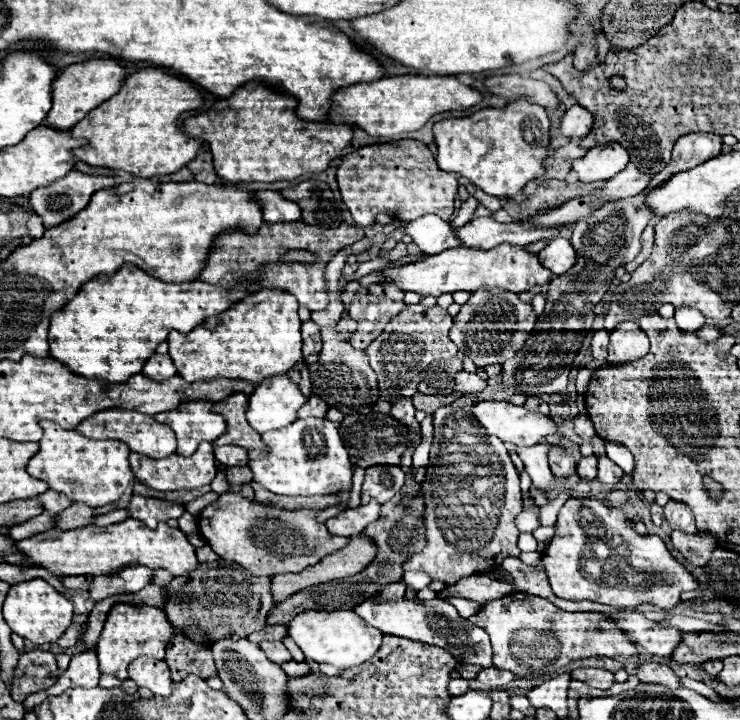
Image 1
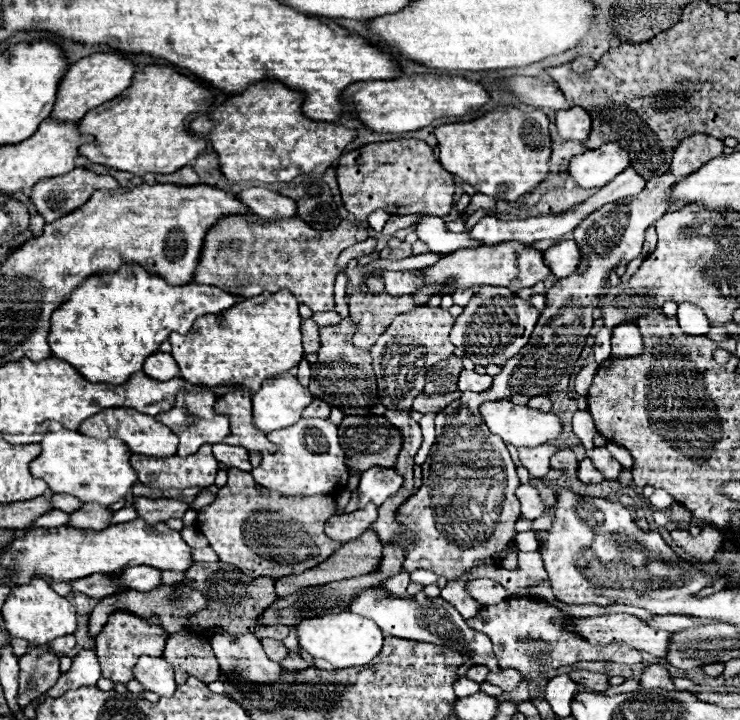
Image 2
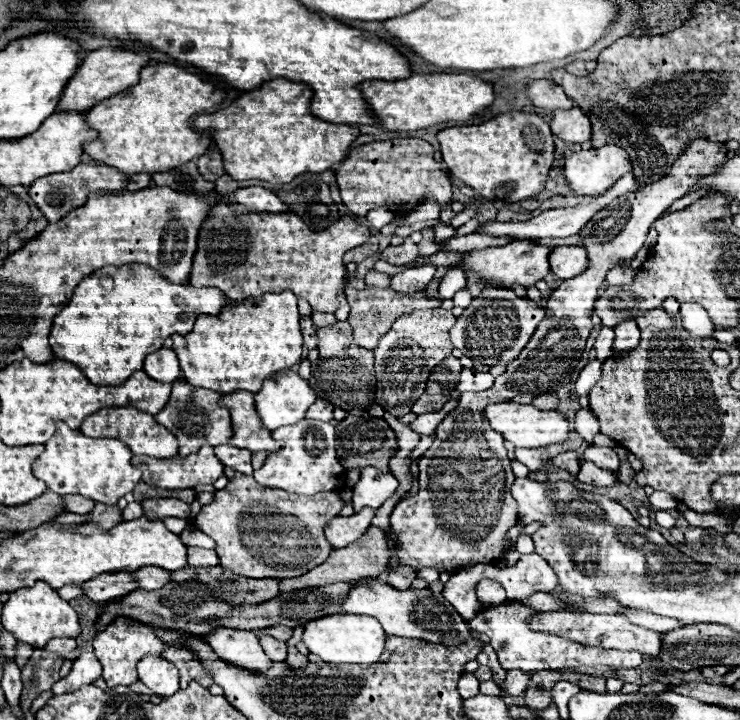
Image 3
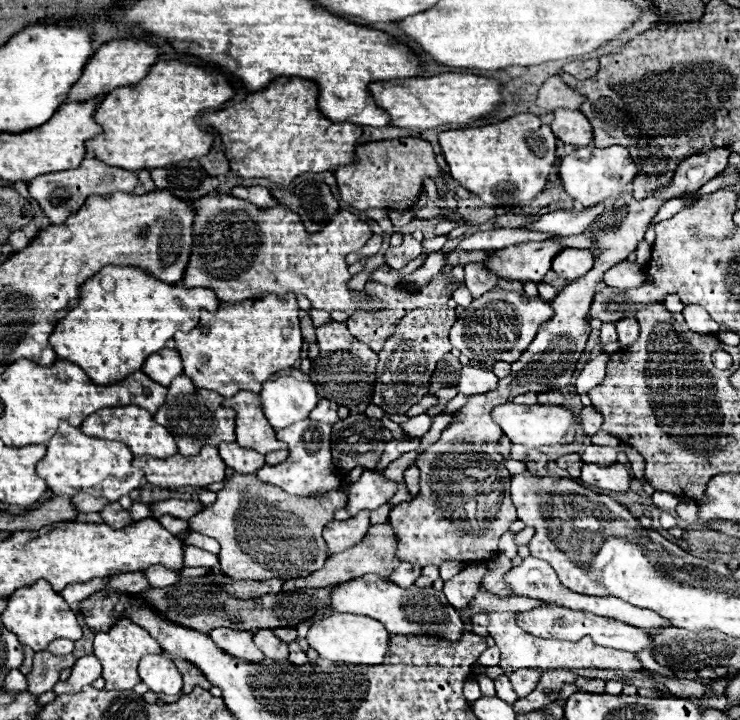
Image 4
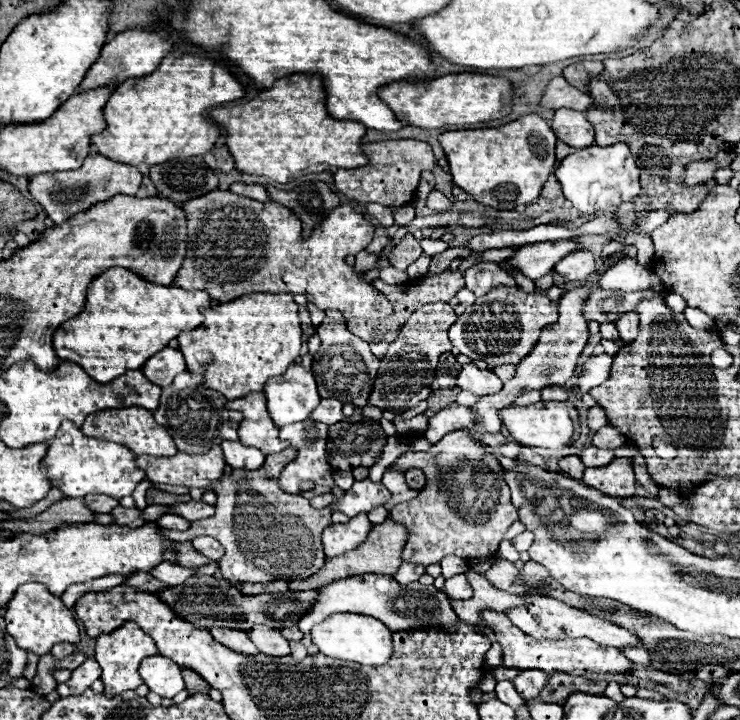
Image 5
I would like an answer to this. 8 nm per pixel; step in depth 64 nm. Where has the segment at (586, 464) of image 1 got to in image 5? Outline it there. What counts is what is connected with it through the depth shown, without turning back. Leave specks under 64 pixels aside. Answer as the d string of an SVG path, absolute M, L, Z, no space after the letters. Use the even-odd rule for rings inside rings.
M614 458L606 466L586 468L582 482L614 498L628 498L636 494L634 490L636 478L632 470L632 462L628 458Z

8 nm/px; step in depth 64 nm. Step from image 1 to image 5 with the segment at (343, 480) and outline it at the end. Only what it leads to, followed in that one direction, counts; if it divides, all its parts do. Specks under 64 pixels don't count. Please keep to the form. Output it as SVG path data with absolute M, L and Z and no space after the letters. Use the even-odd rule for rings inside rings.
M310 418L304 422L294 422L284 428L280 428L280 440L288 440L290 446L296 450L296 460L292 460L288 466L284 466L284 472L276 478L278 486L288 492L288 494L300 494L302 486L306 484L318 484L318 486L334 486L332 478L332 466L328 464L328 454L326 454L326 438L328 438L328 426L322 422L312 422Z

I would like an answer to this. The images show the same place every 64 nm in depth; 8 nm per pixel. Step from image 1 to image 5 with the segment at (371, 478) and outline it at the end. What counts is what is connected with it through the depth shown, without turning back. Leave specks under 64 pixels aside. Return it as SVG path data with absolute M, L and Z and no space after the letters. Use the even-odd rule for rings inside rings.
M370 478L358 480L352 484L352 490L346 490L344 498L332 506L332 510L340 510L346 516L356 516L360 512L370 512L378 506L384 506L390 500L390 492L382 482L372 482Z

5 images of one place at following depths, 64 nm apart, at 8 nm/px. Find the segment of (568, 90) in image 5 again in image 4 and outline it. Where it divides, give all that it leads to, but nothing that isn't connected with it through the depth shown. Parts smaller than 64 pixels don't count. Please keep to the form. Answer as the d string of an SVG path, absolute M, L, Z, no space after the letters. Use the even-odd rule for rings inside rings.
M550 76L540 88L538 88L538 106L544 110L556 110L556 108L580 108L582 96L568 88L558 76Z

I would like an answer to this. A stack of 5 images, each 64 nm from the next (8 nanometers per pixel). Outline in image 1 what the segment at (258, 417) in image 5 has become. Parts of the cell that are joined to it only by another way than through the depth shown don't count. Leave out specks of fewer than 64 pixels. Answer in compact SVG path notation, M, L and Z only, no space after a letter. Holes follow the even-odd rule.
M232 394L212 406L212 412L218 412L226 420L226 432L212 440L212 446L242 446L246 450L260 449L268 452L270 450L256 430L252 430L246 422L246 408L248 408L248 396L246 394Z

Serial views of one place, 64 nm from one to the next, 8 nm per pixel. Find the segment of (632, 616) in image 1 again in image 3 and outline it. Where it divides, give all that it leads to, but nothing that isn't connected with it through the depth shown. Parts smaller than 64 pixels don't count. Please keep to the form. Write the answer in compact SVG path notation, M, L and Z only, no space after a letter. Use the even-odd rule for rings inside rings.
M552 610L542 612L532 620L532 630L544 630L552 632L556 636L584 642L592 646L604 646L604 648L616 648L616 650L636 650L640 654L658 656L662 650L662 634L654 630L646 630L642 626L632 624L624 614L572 614L564 610Z

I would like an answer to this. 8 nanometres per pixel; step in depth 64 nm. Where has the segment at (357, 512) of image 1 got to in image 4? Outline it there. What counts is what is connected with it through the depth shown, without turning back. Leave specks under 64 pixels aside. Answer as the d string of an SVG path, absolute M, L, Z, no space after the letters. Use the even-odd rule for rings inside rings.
M360 510L360 514L348 520L332 520L324 528L324 540L330 554L338 554L358 544L370 528L370 510Z

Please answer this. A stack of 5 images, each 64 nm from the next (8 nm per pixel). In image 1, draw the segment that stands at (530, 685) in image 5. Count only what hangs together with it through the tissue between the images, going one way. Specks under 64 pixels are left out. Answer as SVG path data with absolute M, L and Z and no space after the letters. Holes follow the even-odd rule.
M482 668L476 674L476 680L482 682L488 688L508 688L508 682L514 680L514 674L510 674L508 670L496 670L496 668Z

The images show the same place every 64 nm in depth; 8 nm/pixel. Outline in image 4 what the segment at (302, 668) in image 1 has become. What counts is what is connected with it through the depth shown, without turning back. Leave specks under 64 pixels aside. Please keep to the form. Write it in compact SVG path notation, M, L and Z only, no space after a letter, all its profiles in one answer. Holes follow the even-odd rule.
M290 642L288 646L290 646L290 656L288 656L288 662L292 662L292 664L306 664L306 662L308 662L308 658L306 658L306 654L300 650L298 642Z

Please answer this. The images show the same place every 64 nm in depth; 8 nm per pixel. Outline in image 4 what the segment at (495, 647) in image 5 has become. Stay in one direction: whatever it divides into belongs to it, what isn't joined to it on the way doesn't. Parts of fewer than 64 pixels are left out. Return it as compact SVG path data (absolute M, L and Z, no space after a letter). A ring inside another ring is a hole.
M492 646L492 648L486 648L484 654L480 654L478 664L480 666L498 666L498 660L500 660L500 652Z

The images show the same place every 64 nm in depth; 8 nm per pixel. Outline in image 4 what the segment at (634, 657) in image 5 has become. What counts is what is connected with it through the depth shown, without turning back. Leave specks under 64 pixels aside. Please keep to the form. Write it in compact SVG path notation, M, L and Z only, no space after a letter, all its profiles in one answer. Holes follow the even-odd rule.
M638 652L636 654L638 658L640 658L640 662L642 662L642 666L646 668L646 670L650 670L650 672L658 672L658 674L662 674L662 676L670 676L672 674L672 670L668 670L668 668L664 668L664 666L660 666L656 660L654 660L654 656L652 656L652 652Z

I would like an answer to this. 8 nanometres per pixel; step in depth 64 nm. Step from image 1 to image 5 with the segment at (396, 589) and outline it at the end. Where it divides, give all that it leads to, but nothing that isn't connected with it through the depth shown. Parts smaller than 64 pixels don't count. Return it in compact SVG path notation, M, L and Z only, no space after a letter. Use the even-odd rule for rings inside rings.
M402 562L400 570L398 570L392 578L394 578L396 582L400 582L402 586L408 586L408 584L416 582L424 572L426 572L426 566L416 566L416 564L412 564L412 562Z

